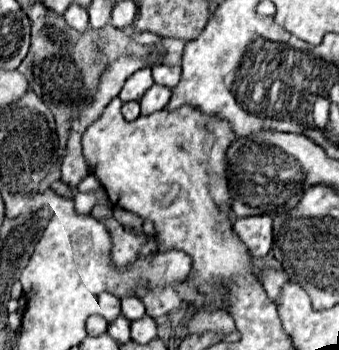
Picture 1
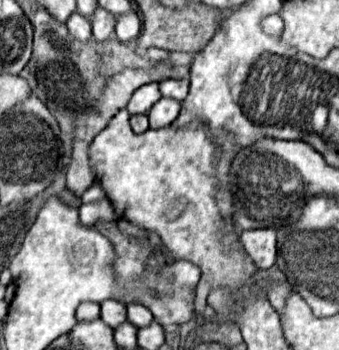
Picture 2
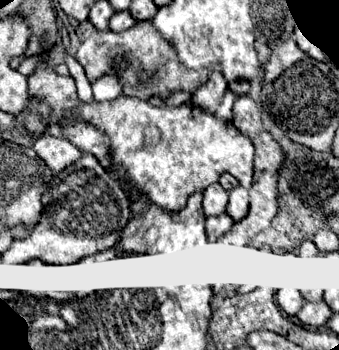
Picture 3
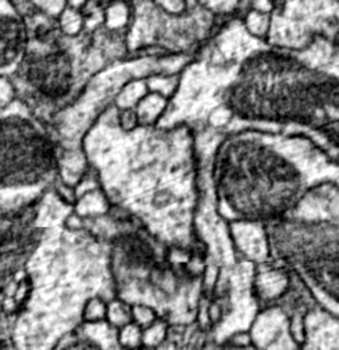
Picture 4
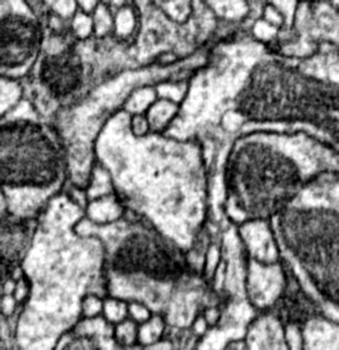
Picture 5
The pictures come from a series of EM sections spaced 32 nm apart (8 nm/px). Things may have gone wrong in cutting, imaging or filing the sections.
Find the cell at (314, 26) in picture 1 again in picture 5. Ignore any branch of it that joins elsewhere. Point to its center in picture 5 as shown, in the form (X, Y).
(316, 19)

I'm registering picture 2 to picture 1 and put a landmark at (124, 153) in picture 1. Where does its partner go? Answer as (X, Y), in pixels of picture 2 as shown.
(131, 165)

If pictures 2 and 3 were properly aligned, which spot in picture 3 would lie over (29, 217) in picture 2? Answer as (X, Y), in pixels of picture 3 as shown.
(261, 44)

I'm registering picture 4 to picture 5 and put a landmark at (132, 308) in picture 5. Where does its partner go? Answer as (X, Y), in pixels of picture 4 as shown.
(135, 310)

